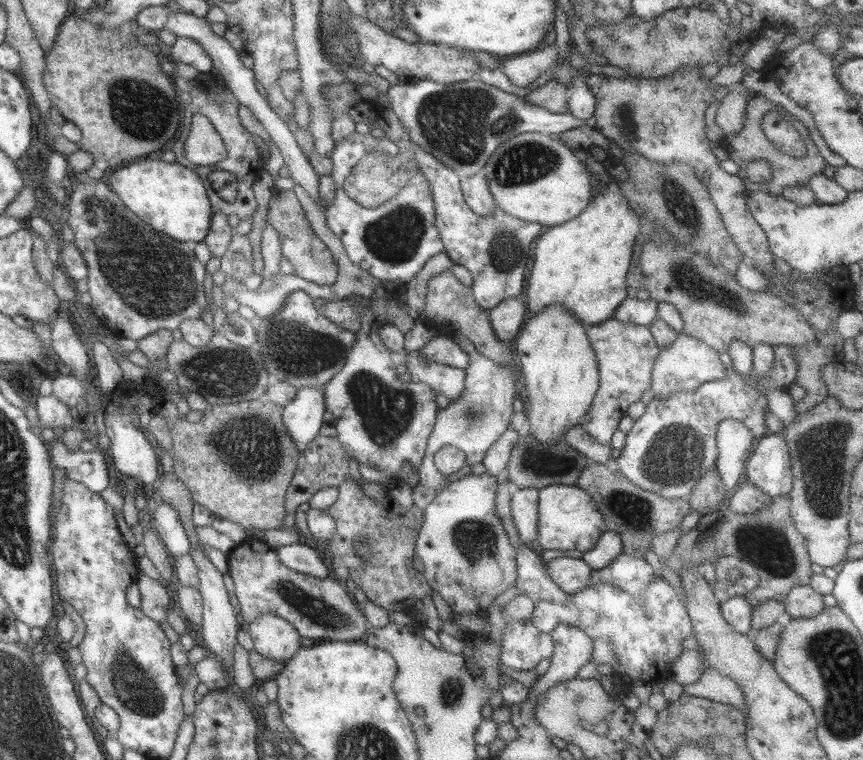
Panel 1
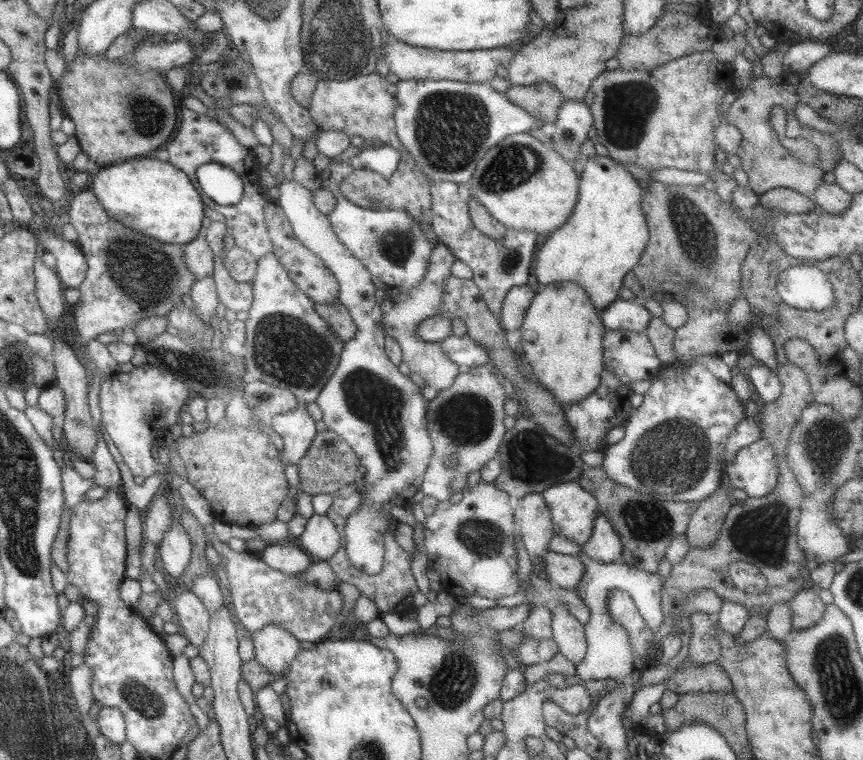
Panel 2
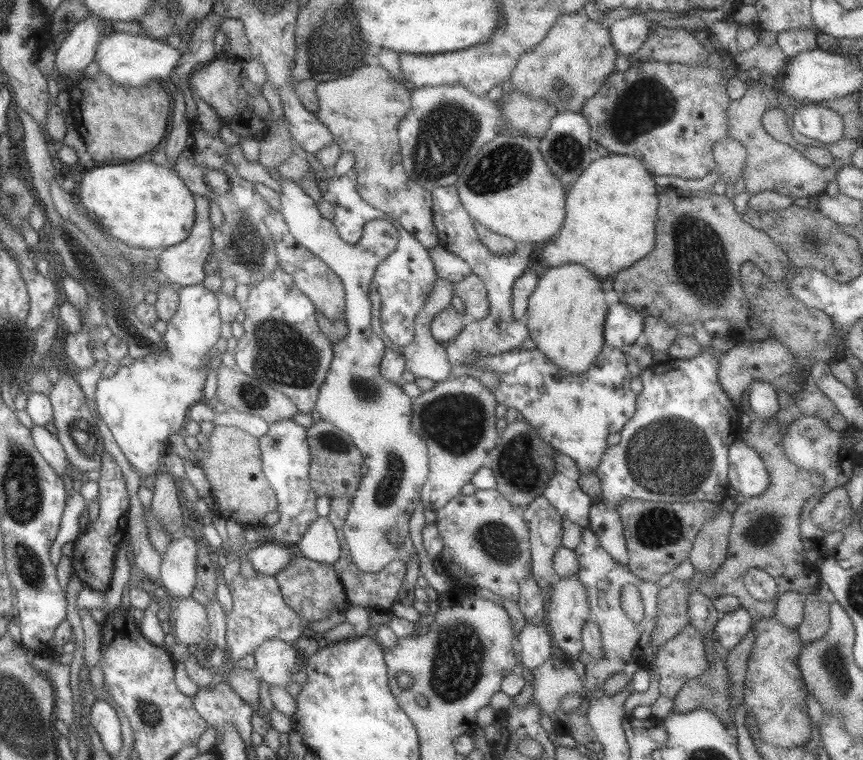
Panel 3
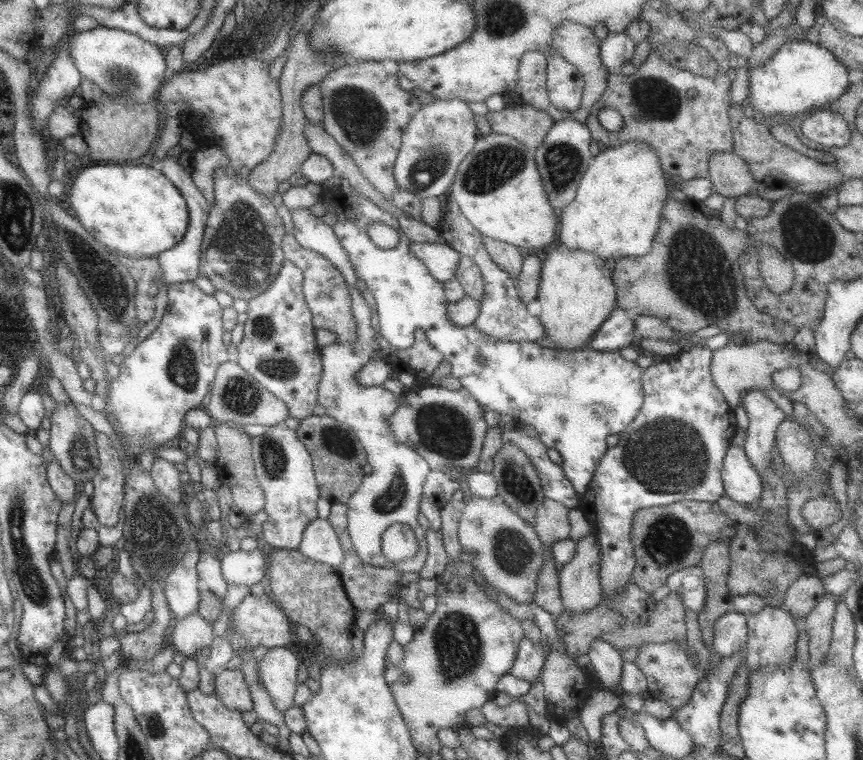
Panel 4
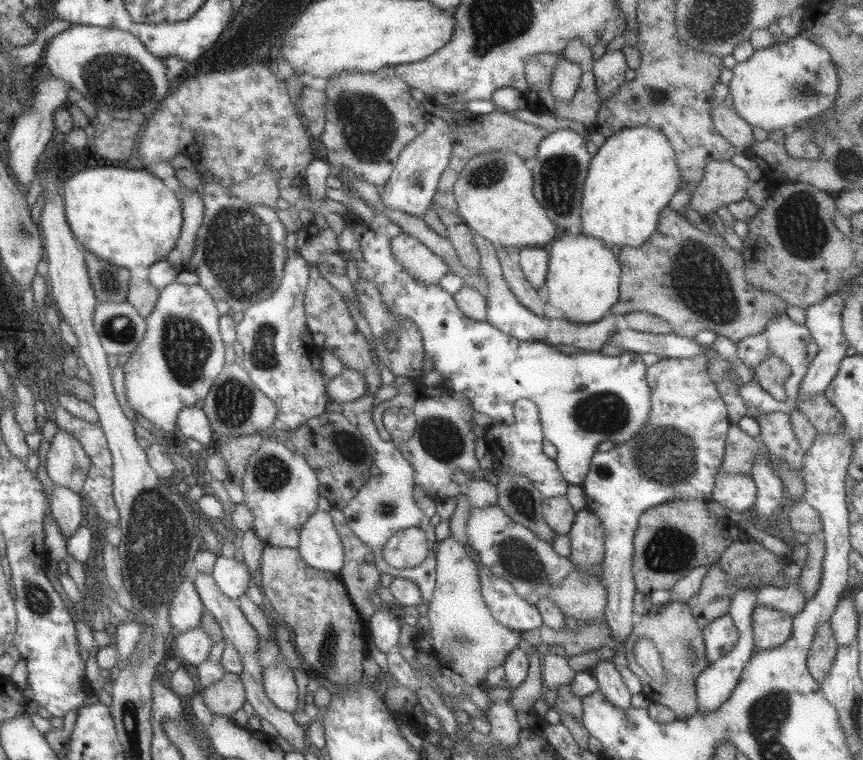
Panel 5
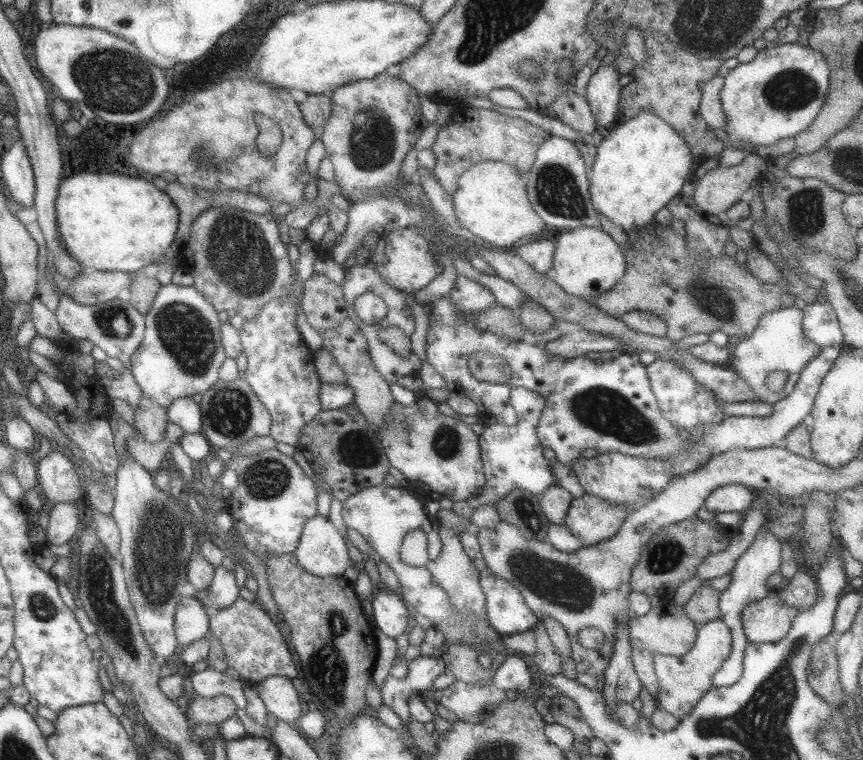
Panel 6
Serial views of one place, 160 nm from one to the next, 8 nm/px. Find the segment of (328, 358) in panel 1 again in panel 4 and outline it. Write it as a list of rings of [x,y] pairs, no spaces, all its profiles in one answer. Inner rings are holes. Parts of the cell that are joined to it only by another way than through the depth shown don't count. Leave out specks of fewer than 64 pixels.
[[[285,259],[277,276],[261,295],[247,300],[247,320],[244,322],[242,340],[235,348],[233,359],[238,366],[266,388],[273,396],[285,403],[288,416],[302,419],[313,414],[313,406],[318,404],[317,385],[321,379],[321,354],[315,341],[312,315],[302,294],[303,275],[290,260]]]

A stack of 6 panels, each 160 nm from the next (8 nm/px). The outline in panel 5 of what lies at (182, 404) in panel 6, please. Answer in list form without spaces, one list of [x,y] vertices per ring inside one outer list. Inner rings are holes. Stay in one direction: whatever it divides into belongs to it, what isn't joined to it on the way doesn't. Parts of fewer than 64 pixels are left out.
[[[195,405],[183,406],[179,409],[176,426],[185,439],[193,439],[205,448],[216,441],[206,414]]]

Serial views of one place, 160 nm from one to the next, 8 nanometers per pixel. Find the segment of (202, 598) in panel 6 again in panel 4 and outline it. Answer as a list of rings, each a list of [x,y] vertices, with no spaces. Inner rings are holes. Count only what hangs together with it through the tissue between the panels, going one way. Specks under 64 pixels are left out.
[[[260,545],[251,552],[221,550],[220,571],[226,582],[251,587],[264,583],[266,566],[266,548]]]

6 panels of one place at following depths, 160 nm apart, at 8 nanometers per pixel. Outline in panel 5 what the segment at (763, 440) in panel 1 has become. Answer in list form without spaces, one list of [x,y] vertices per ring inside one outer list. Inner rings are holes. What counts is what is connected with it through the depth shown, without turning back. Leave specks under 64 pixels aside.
[[[718,472],[710,499],[727,510],[744,512],[754,506],[756,486],[746,474]]]

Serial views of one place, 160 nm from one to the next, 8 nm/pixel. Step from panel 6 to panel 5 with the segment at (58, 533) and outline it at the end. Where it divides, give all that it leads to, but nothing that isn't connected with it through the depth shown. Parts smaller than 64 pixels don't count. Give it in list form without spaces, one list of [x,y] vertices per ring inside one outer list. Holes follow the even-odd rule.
[[[53,484],[49,501],[50,514],[65,538],[71,536],[84,523],[81,498],[81,493],[75,493],[66,486]]]

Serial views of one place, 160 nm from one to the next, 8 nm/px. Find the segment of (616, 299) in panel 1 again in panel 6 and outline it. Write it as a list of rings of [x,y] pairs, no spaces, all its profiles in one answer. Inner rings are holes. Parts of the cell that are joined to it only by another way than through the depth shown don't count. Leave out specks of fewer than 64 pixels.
[[[638,112],[630,119],[617,124],[609,136],[602,137],[596,146],[589,178],[590,199],[598,213],[610,218],[623,232],[636,236],[645,230],[649,222],[653,222],[658,210],[661,210],[675,195],[681,194],[683,182],[691,178],[690,168],[693,164],[694,156],[686,140],[670,124],[655,113]]]

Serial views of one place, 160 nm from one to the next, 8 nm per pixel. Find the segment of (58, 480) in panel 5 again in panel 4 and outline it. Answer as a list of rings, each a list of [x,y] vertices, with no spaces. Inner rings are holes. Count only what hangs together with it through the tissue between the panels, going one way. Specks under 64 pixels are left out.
[[[70,401],[65,405],[57,405],[49,419],[51,428],[49,429],[48,448],[54,458],[58,460],[62,471],[76,484],[83,484],[91,480],[99,466],[97,449],[95,449],[95,441],[93,441],[94,429],[87,420],[74,411],[74,403]]]

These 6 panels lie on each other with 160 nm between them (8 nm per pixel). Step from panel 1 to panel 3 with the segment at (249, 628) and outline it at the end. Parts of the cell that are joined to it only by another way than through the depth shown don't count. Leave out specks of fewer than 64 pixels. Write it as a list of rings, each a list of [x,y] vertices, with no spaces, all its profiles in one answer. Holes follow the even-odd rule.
[[[266,640],[252,652],[254,669],[267,685],[285,686],[293,674],[298,651],[282,640]]]

